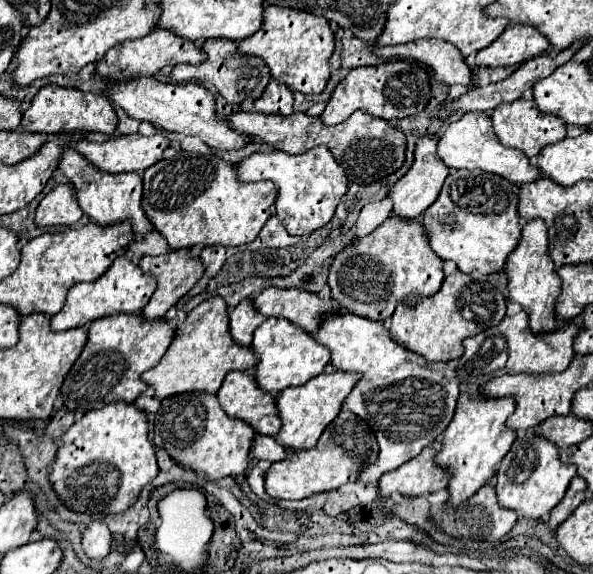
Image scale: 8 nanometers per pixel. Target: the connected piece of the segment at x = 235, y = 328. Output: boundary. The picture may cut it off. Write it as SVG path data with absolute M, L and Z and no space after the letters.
M249 299L241 301L241 303L231 311L229 319L231 319L229 329L231 329L233 341L239 343L239 345L245 345L245 347L251 345L253 331L265 321L265 317L259 315L259 313L253 309L253 305L251 305Z

